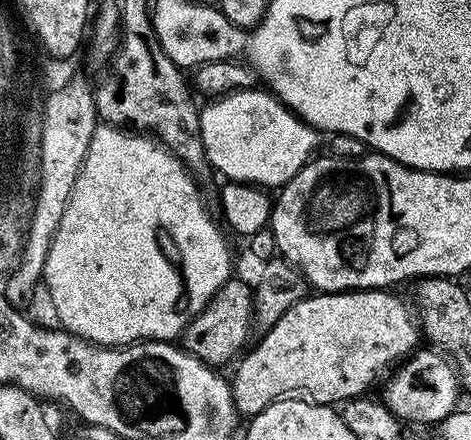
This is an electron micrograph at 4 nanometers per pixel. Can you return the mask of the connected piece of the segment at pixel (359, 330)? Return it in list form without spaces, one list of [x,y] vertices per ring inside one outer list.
[[[393,290],[327,292],[306,295],[304,300],[293,304],[283,314],[283,318],[264,333],[265,337],[257,345],[254,343],[240,357],[236,365],[237,373],[231,376],[238,413],[245,415],[246,412],[246,417],[252,418],[275,401],[286,398],[300,398],[310,400],[313,404],[337,406],[342,402],[364,397],[368,393],[365,391],[376,380],[384,381],[394,366],[400,365],[418,351],[423,340],[423,328],[414,305],[410,301],[409,305],[403,297],[396,296],[395,293]]]

